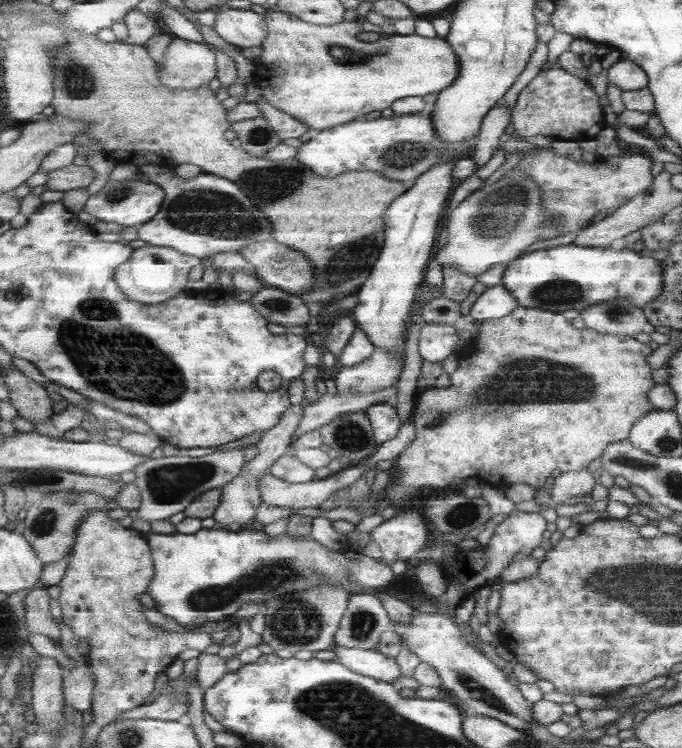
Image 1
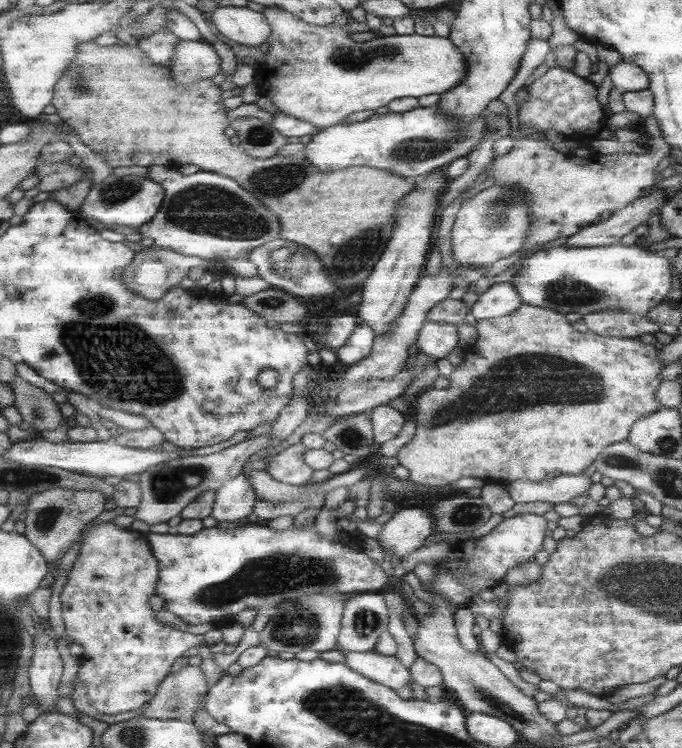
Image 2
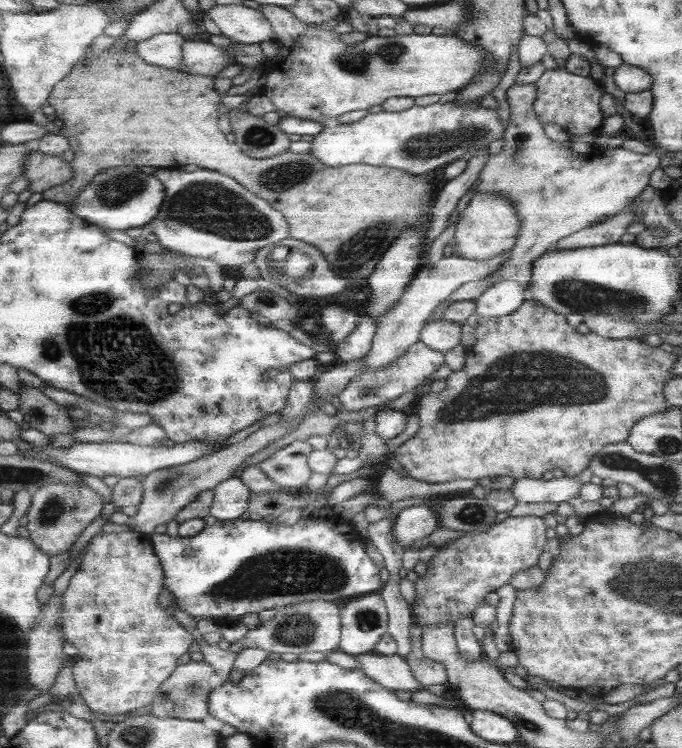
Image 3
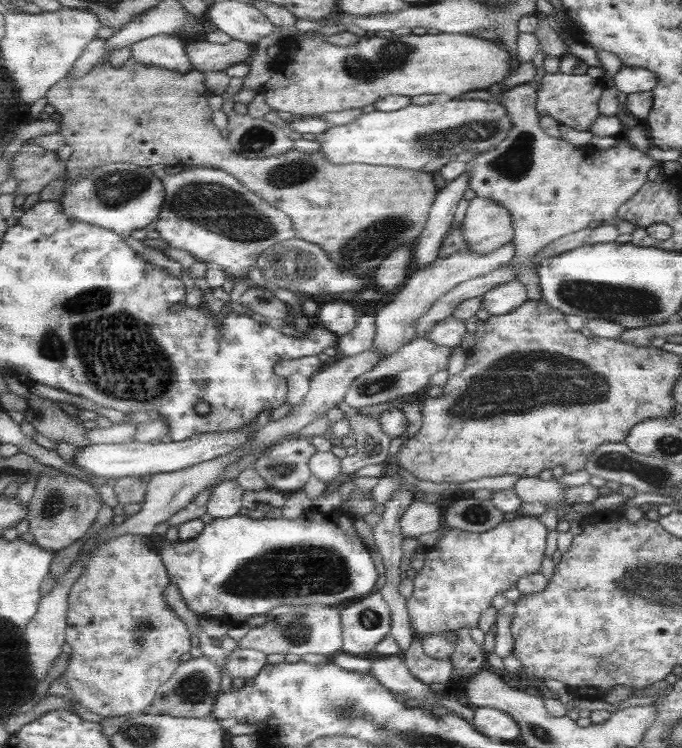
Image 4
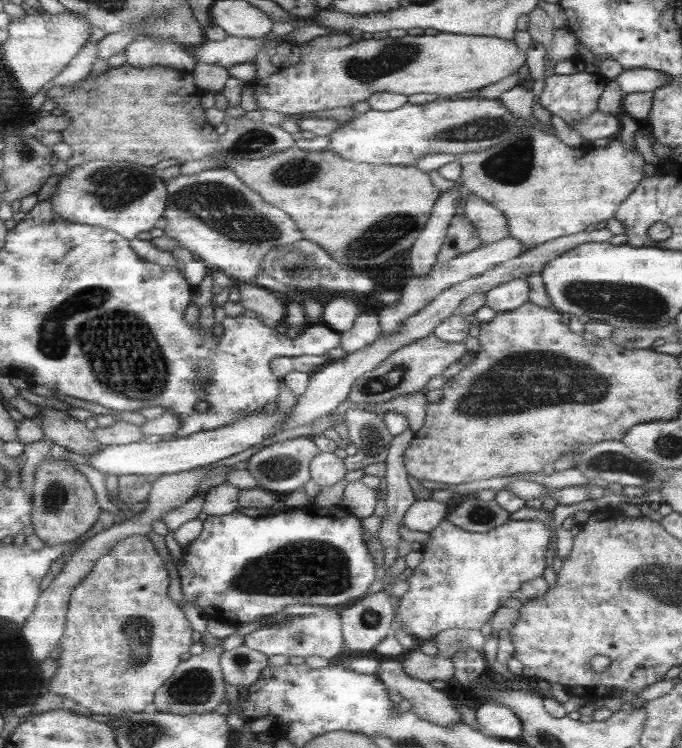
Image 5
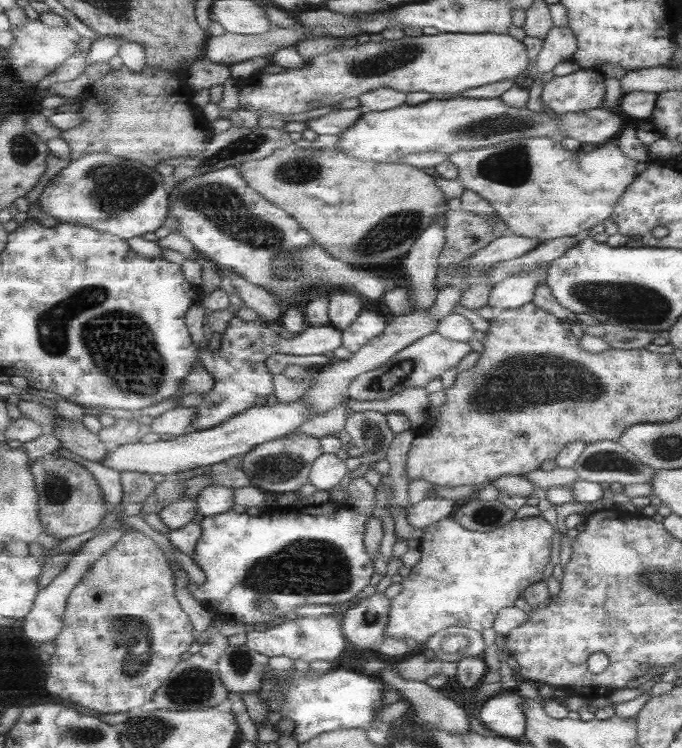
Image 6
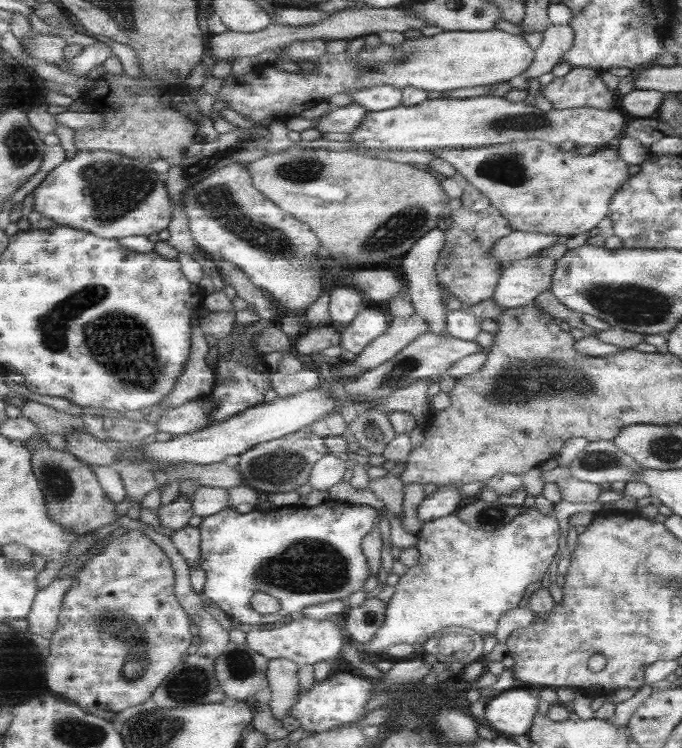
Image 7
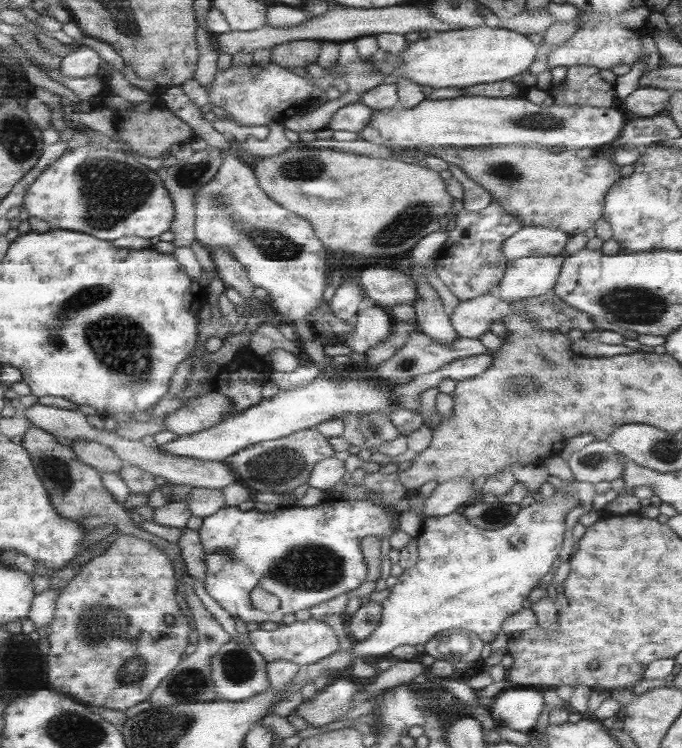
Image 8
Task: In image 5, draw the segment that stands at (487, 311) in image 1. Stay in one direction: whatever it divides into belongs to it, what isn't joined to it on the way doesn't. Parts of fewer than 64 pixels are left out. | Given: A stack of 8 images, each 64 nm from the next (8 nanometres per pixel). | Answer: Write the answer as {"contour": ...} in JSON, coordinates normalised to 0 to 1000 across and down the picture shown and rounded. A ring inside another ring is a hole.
{"contour":[[[757,372],[732,378],[711,392],[710,409],[726,417],[752,414],[774,404],[776,386],[773,373]]]}

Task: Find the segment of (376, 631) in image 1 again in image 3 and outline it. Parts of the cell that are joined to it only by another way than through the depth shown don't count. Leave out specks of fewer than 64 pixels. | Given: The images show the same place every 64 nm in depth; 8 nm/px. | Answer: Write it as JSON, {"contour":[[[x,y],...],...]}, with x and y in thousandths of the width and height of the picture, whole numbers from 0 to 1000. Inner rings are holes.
{"contour":[[[554,793],[532,795],[532,799],[518,799],[501,813],[501,858],[496,862],[496,870],[515,877],[545,873],[550,860],[566,848],[566,844],[566,816]]]}

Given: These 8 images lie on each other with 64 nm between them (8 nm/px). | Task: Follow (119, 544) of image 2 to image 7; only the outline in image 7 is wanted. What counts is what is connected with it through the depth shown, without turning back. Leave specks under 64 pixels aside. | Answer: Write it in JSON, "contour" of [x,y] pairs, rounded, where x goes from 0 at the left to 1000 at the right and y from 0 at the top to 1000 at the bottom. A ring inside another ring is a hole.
{"contour":[[[189,709],[161,723],[111,766],[110,781],[92,801],[84,845],[72,853],[70,920],[122,947],[139,944],[167,953],[221,934],[238,912],[268,885],[274,866],[283,861],[282,826],[262,805],[257,782],[258,765],[251,747],[211,711]]]}

